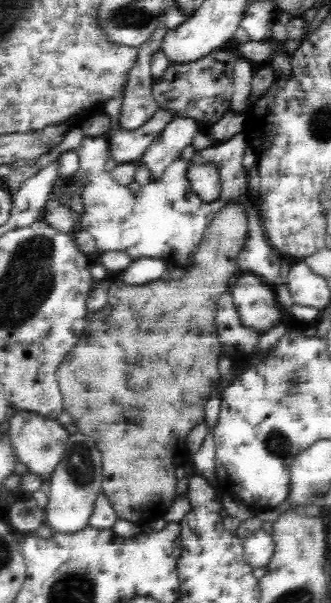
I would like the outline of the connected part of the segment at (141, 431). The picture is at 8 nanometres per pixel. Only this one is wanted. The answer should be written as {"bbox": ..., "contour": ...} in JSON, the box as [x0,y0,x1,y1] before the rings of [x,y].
{"bbox":[57,198,250,525],"contour":[[[249,198],[244,201],[228,201],[214,214],[214,218],[212,218],[203,235],[198,252],[193,256],[193,263],[186,268],[183,278],[171,281],[160,279],[154,284],[146,284],[146,286],[131,287],[122,285],[120,281],[110,284],[107,290],[108,303],[106,307],[102,308],[100,312],[87,314],[86,328],[82,338],[76,343],[73,351],[66,356],[62,366],[57,370],[57,381],[63,397],[63,410],[66,410],[71,416],[72,423],[77,427],[77,430],[83,432],[92,440],[96,440],[96,445],[101,450],[103,464],[102,491],[110,499],[118,519],[123,518],[134,523],[148,520],[152,521],[153,525],[159,525],[163,522],[167,510],[177,497],[175,470],[178,468],[178,464],[183,465],[185,463],[186,456],[188,456],[186,436],[192,428],[204,422],[204,406],[214,388],[218,388],[221,382],[221,375],[218,371],[218,357],[222,352],[222,346],[215,325],[216,302],[220,294],[226,293],[230,289],[226,285],[230,277],[236,276],[240,272],[239,254],[242,252],[248,237],[250,204]]]}

